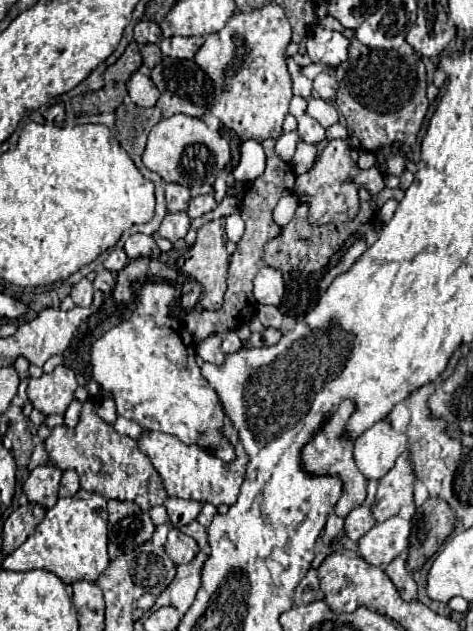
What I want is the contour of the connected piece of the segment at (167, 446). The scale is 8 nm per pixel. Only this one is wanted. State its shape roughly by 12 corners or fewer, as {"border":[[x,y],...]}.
{"border":[[228,418],[232,464],[146,432],[138,440],[168,496],[232,506],[248,456]]}

